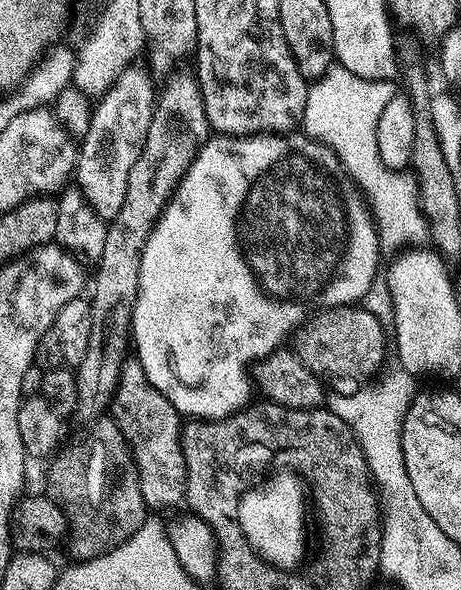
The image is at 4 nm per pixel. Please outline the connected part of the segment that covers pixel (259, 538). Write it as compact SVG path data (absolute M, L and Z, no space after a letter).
M281 471L262 489L242 492L236 518L254 553L279 569L294 569L306 560L305 513L307 517L307 497L298 478L292 472Z

